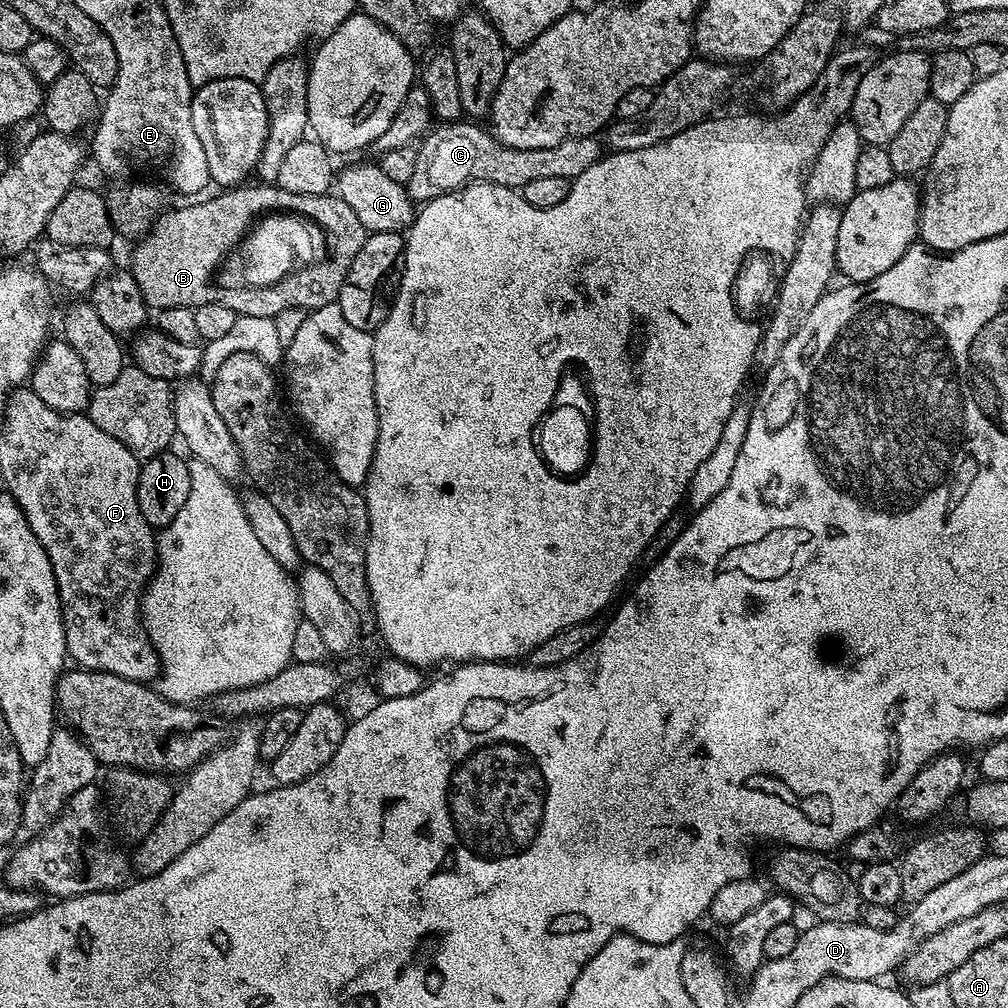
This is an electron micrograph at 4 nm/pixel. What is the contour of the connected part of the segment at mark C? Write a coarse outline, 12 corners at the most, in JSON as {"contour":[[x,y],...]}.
{"contour":[[479,123],[419,141],[406,186],[430,201],[469,182],[518,190],[573,181],[602,155],[596,136],[542,150],[499,144]]}

